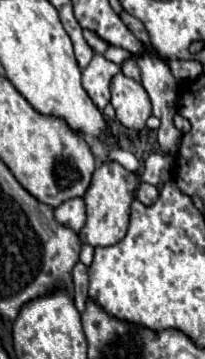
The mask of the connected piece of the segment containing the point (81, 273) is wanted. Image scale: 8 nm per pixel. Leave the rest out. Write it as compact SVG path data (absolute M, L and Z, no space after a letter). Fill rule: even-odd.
M78 263L74 267L74 291L76 291L76 297L74 297L74 303L76 303L76 309L80 313L86 311L86 301L88 301L88 269Z

